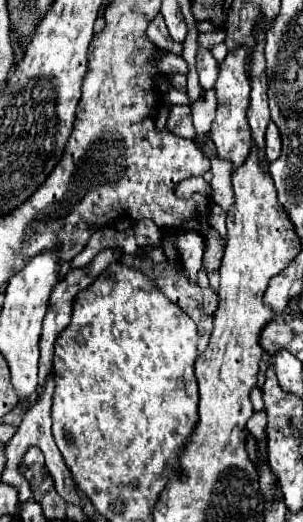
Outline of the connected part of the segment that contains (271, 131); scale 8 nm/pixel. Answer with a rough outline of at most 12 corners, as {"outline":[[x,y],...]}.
{"outline":[[274,122],[266,130],[266,158],[280,156],[282,140]]}

